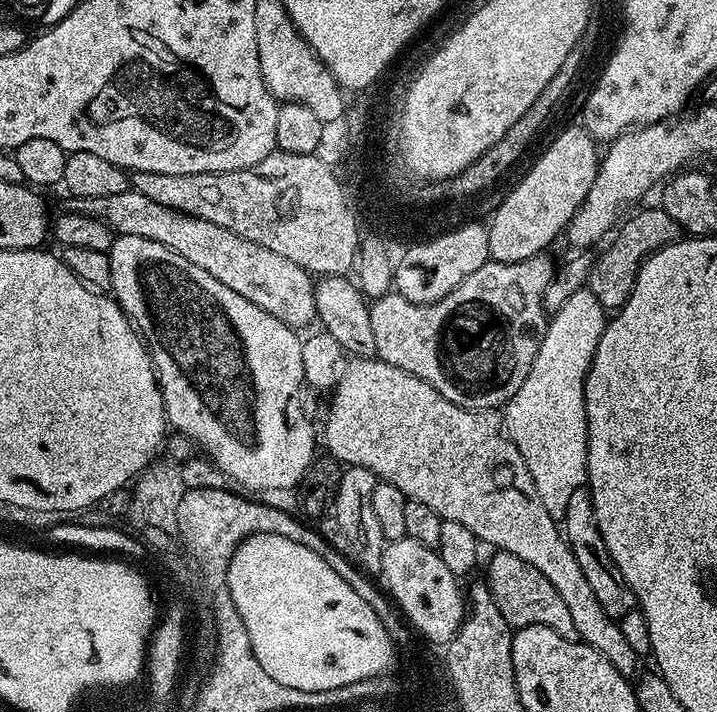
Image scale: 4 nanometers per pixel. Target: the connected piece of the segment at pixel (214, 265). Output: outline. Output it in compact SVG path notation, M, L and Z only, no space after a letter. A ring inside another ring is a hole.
M129 190L122 194L110 194L110 198L86 198L79 201L79 211L99 220L106 221L113 233L122 236L150 238L150 242L162 242L174 254L182 254L186 262L202 266L206 274L214 274L218 282L230 286L234 294L242 294L246 302L254 302L266 314L274 314L278 322L303 330L311 320L317 319L316 286L313 277L302 266L294 266L290 258L250 242L250 238L238 238L226 226L214 226L197 216L187 216L178 210L170 210L146 194Z

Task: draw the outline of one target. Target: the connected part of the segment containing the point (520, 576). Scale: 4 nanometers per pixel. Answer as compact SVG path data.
M496 550L491 555L492 561L488 564L486 583L490 594L494 594L494 602L502 618L506 618L511 628L515 630L526 626L546 626L562 638L577 639L574 618L570 618L570 610L566 610L566 602L562 602L562 594L558 594L558 590L550 586L550 582L541 572L534 570L530 562L522 562L522 558L509 552Z

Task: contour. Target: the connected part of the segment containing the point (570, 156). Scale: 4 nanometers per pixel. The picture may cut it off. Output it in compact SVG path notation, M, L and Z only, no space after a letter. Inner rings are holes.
M583 127L568 128L536 161L532 169L521 178L516 184L516 189L501 202L492 216L492 224L487 225L488 229L488 254L491 259L501 260L509 264L525 260L531 256L539 256L545 251L547 244L556 240L556 235L563 233L568 224L574 218L578 206L590 194L590 186L594 186L596 169L598 167L597 141L592 139L591 134L585 132Z

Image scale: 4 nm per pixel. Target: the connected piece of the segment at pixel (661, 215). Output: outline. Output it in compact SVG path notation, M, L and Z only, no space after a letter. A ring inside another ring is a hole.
M653 206L635 212L633 211L615 229L611 237L612 245L601 256L597 255L593 259L592 269L588 275L586 287L594 294L594 298L598 298L598 302L605 310L618 310L624 305L626 298L632 293L636 275L646 257L657 252L659 248L665 248L667 244L681 239L682 236L682 229L678 226L678 222L674 222L674 218L670 218L670 214L666 214L664 208Z

